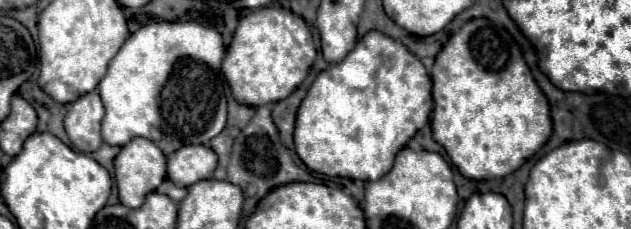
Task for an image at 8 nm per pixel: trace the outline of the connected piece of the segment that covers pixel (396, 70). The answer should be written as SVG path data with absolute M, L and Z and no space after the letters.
M369 31L341 63L321 71L309 87L307 97L301 101L297 111L295 151L315 173L375 181L391 171L395 155L429 121L431 109L431 77L423 63L401 41L379 31Z

